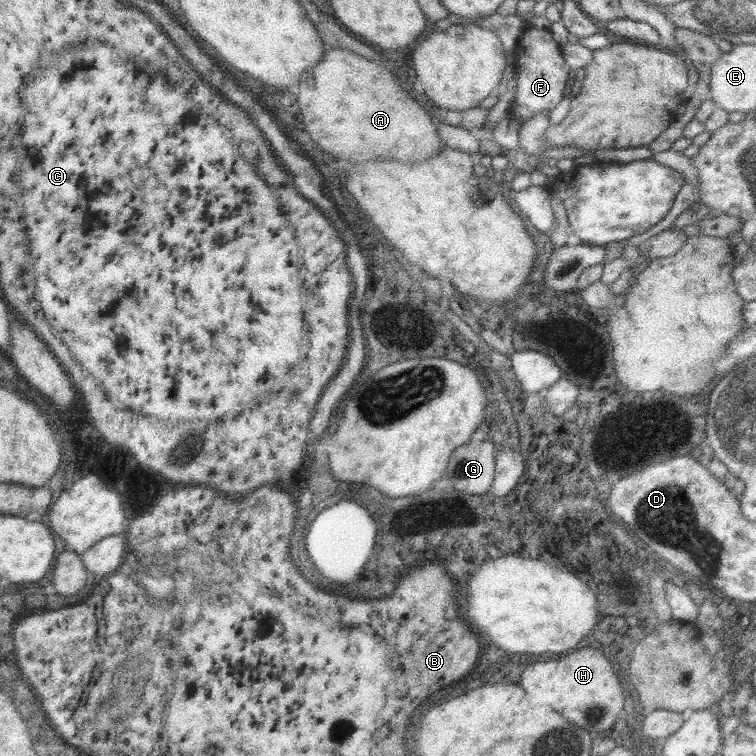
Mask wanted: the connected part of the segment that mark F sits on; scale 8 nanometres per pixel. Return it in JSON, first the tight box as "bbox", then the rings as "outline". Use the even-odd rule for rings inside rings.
{"bbox":[511,27,569,122],"outline":[[[527,27],[518,41],[515,54],[523,64],[519,71],[516,94],[511,106],[511,114],[520,122],[526,122],[538,112],[550,112],[564,98],[569,66],[564,60],[559,45],[553,34],[547,29],[532,29]]]}

